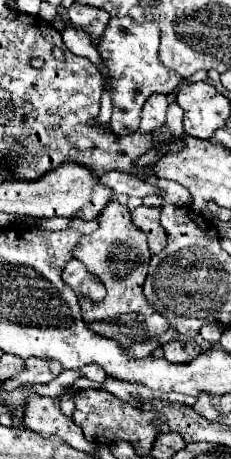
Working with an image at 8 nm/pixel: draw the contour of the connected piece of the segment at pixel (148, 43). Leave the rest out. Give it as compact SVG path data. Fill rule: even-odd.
M110 18L106 32L100 40L96 40L96 48L108 68L110 86L112 86L112 102L114 112L108 122L114 134L134 134L140 128L140 112L148 96L160 92L170 94L182 82L180 76L166 70L158 60L158 44L160 30L158 24L138 24L132 18Z

